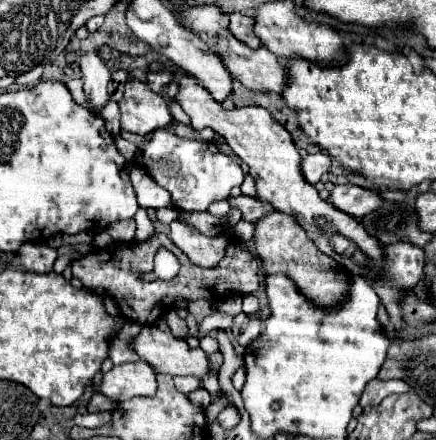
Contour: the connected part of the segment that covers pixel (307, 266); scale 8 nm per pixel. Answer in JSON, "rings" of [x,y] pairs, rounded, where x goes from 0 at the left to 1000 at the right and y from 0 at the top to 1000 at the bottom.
{"rings":[[[628,480],[592,498],[583,548],[587,548],[587,575],[606,602],[606,616],[615,625],[651,620],[656,630],[665,630],[688,657],[688,666],[706,675],[725,698],[761,702],[766,693],[780,693],[789,689],[789,680],[798,680],[803,620],[761,584],[734,575],[734,566],[725,566],[716,543],[697,530],[697,520],[679,507],[674,493]]]}

